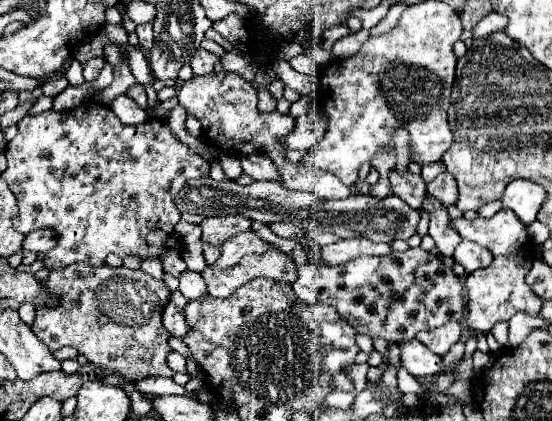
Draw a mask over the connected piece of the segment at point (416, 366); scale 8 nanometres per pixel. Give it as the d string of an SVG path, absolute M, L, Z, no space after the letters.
M409 340L399 346L403 366L413 374L415 378L433 376L441 372L441 356L431 352L427 346L423 346L419 340Z

